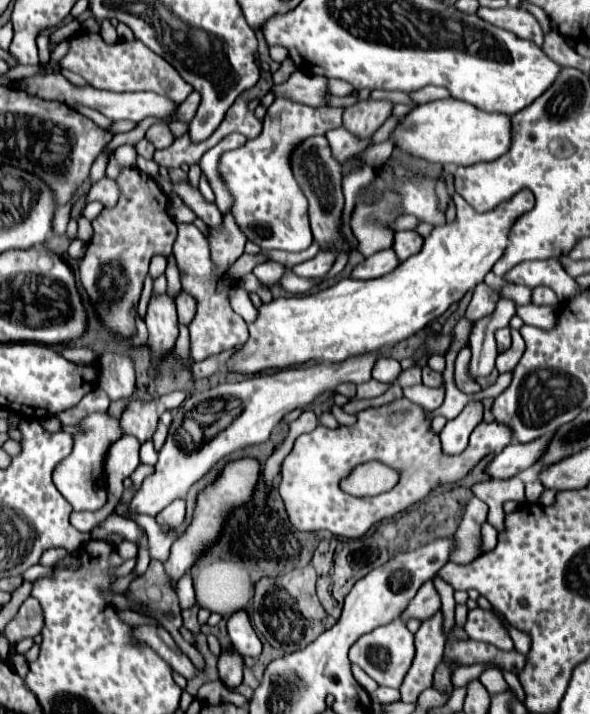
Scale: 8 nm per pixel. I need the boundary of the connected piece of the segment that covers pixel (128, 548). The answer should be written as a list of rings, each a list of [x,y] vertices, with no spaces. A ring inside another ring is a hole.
[[[122,542],[117,547],[117,551],[119,552],[121,558],[123,558],[124,562],[129,559],[136,558],[138,554],[137,545],[133,544],[133,542]]]

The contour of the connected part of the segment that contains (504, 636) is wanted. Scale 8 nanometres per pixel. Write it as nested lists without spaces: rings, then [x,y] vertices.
[[[469,610],[467,624],[465,624],[467,638],[479,640],[479,642],[489,642],[501,650],[513,650],[513,640],[509,638],[507,630],[503,628],[501,620],[495,616],[493,610]]]

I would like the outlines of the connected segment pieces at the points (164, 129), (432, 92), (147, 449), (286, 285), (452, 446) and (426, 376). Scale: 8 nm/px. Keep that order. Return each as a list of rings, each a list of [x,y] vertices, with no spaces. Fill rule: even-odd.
[[[153,124],[153,126],[147,130],[145,138],[147,138],[157,150],[159,150],[159,148],[167,148],[167,146],[173,142],[173,136],[171,136],[167,124]]]
[[[425,86],[417,92],[411,94],[411,98],[419,104],[425,104],[425,102],[433,102],[433,100],[441,100],[441,98],[451,98],[451,92],[445,90],[445,88],[437,88],[437,86]]]
[[[147,440],[143,446],[141,446],[141,462],[143,464],[155,464],[157,462],[157,452],[153,448],[153,440]]]
[[[285,268],[285,274],[281,276],[279,286],[287,292],[293,292],[293,294],[305,294],[313,288],[313,282],[309,278],[299,278],[291,272],[291,268]]]
[[[479,400],[467,404],[465,410],[455,420],[449,420],[445,424],[445,428],[441,430],[441,434],[439,434],[441,450],[447,456],[461,454],[467,448],[469,434],[481,422],[481,418],[483,418],[483,404]]]
[[[425,366],[422,369],[423,373],[423,384],[425,386],[429,386],[429,388],[433,388],[433,386],[443,386],[443,376],[439,374],[439,372],[435,372],[435,370],[431,370],[429,366]]]

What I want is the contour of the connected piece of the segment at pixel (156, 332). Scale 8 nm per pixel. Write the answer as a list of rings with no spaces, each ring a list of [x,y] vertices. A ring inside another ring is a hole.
[[[153,294],[147,306],[145,324],[149,330],[149,346],[153,348],[153,356],[159,358],[175,346],[179,334],[175,300],[167,294]]]

